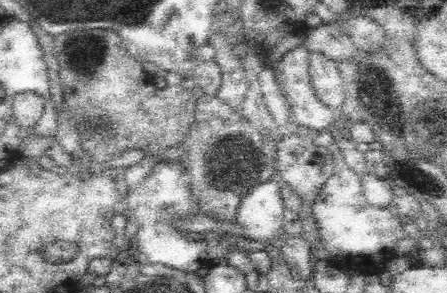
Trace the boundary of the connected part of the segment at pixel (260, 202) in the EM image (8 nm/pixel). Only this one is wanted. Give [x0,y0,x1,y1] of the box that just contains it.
[234,179,286,244]

